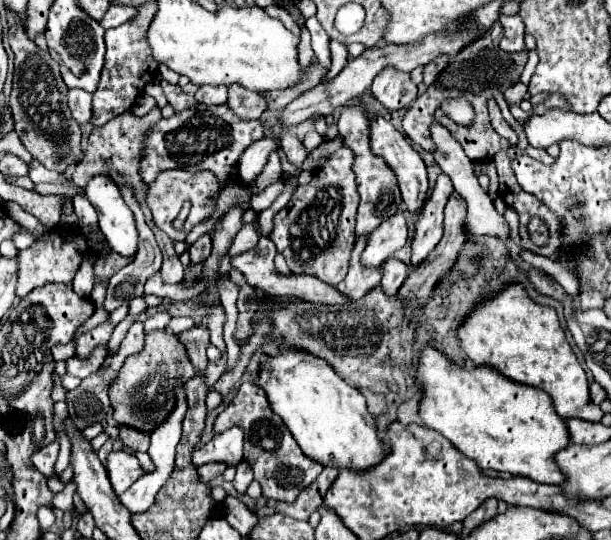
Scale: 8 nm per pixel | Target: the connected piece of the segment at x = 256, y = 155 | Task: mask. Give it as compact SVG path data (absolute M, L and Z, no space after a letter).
M263 137L263 141L255 141L255 145L245 149L241 163L239 163L241 185L249 185L263 171L263 165L267 163L267 155L275 149L277 149L277 145L269 137Z

